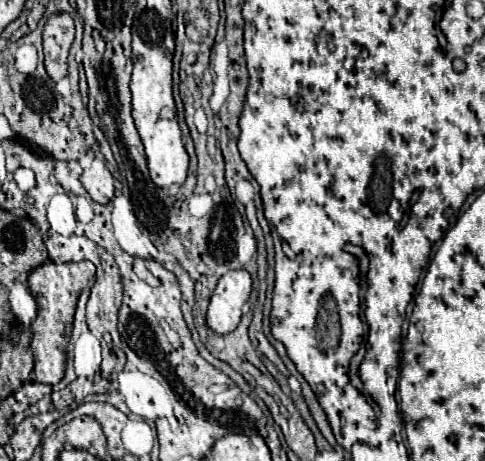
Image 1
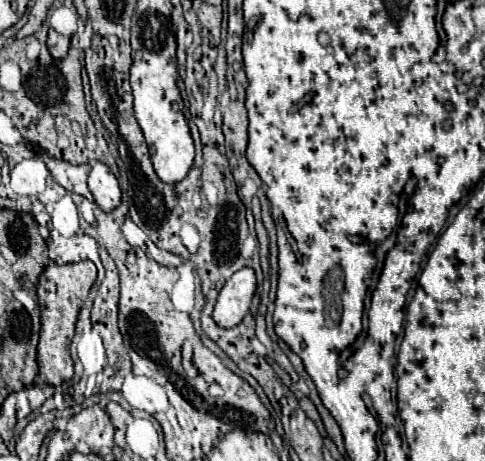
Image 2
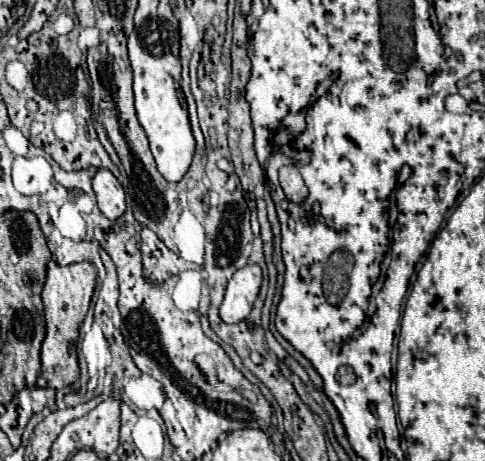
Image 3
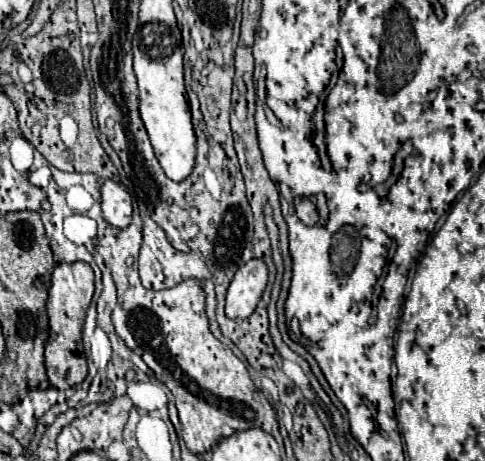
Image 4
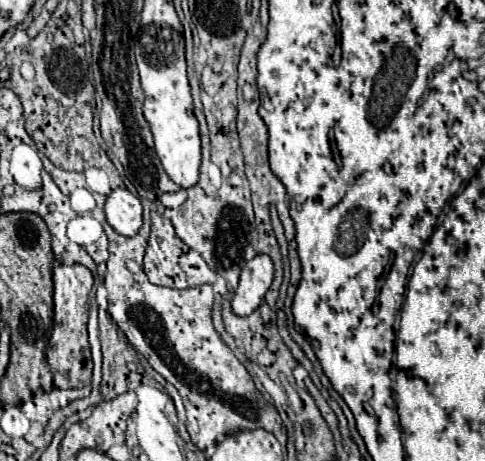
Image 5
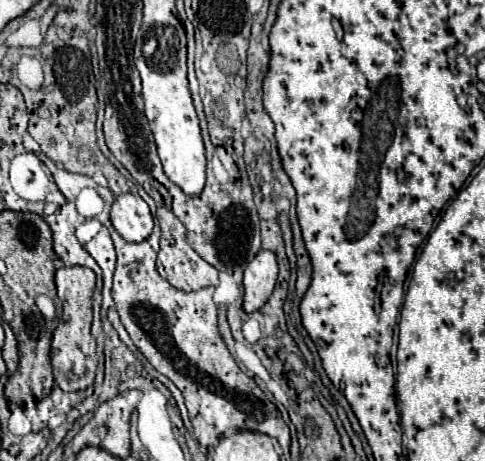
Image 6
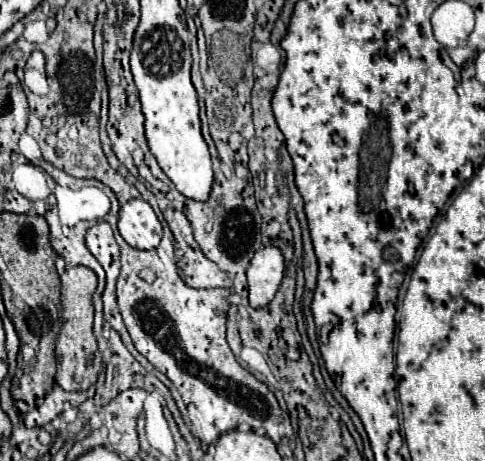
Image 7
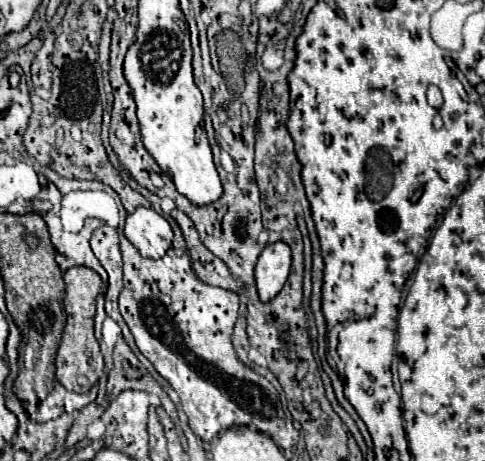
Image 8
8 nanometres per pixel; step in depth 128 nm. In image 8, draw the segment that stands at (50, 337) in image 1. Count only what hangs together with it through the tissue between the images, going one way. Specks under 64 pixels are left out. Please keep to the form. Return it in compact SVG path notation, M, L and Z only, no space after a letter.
M74 266L64 274L66 294L64 294L64 308L68 314L68 322L58 346L56 356L56 378L58 382L70 392L88 392L104 370L104 360L94 338L94 312L96 312L96 296L102 288L102 278L98 272L92 272L84 266Z

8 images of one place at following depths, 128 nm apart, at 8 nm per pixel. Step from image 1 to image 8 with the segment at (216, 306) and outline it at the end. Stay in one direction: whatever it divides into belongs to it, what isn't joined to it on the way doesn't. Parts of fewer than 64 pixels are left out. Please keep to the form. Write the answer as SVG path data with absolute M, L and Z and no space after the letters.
M274 242L264 248L256 264L256 286L262 302L272 300L288 280L292 252L286 242Z

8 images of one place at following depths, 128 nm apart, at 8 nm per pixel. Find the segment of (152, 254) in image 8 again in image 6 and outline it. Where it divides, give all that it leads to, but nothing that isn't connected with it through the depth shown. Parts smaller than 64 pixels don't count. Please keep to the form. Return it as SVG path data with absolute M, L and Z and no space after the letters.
M122 194L114 200L110 220L126 242L144 242L154 230L148 204L138 194Z

